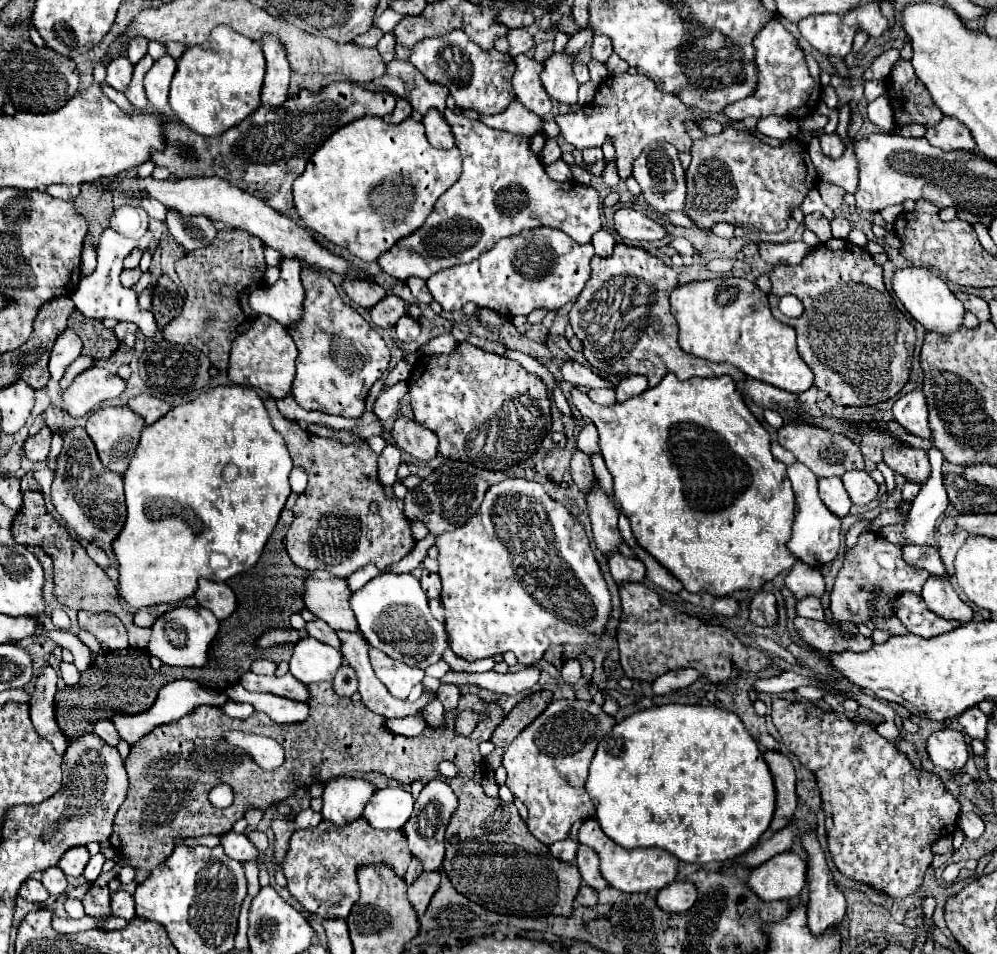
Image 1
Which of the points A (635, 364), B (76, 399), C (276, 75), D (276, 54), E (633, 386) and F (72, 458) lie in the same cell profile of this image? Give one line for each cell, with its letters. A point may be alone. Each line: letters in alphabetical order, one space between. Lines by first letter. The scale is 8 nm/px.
A
B
C D
E
F

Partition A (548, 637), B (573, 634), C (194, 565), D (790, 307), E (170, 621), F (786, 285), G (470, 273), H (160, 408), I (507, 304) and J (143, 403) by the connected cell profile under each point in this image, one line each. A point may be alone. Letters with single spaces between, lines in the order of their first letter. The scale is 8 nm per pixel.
A B
C
D
E
F
G I
H J

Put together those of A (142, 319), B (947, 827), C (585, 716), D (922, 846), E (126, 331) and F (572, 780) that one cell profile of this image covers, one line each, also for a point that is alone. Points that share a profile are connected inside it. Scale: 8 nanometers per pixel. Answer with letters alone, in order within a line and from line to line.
A
B D
C F
E

